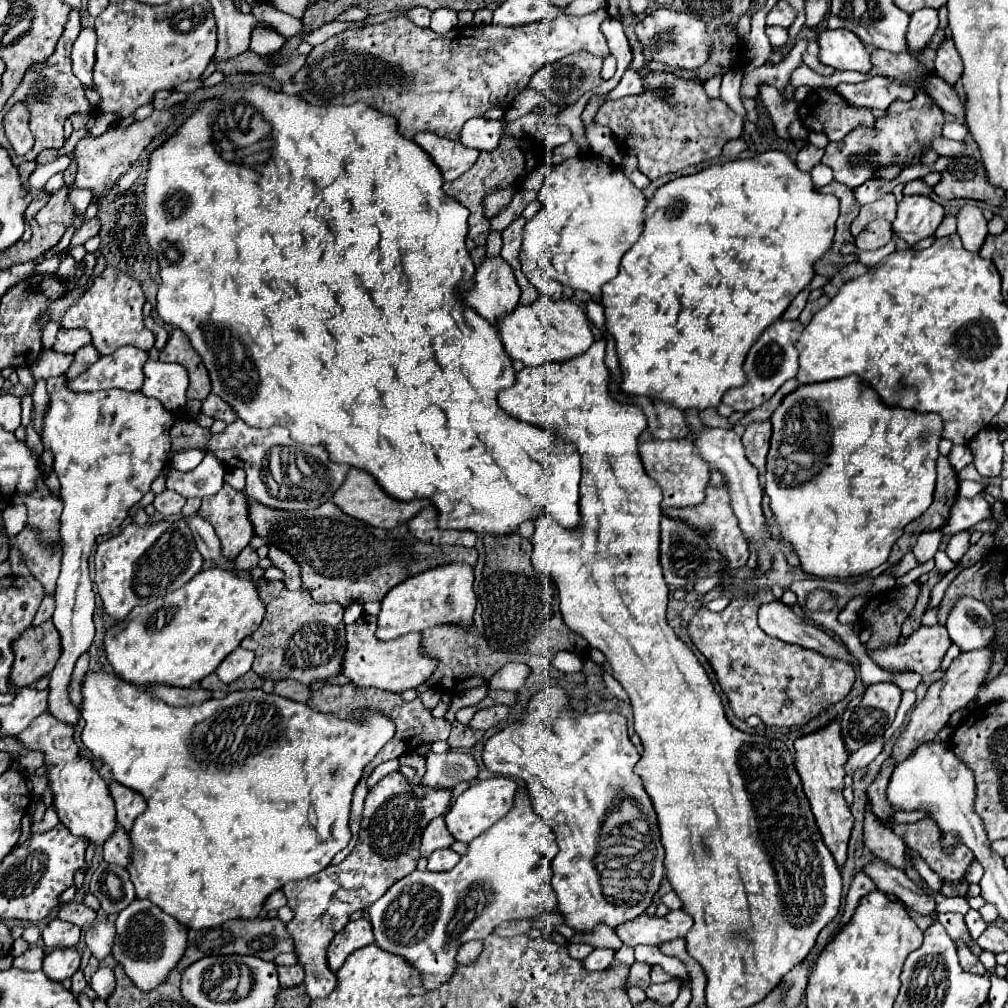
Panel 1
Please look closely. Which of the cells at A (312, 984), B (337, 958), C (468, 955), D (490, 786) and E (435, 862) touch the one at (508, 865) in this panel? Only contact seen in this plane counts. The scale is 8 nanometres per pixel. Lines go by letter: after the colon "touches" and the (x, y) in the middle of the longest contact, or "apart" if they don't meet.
A: touches (389, 888)
B: touches (372, 927)
C: touches (461, 944)
D: touches (498, 819)
E: touches (445, 871)

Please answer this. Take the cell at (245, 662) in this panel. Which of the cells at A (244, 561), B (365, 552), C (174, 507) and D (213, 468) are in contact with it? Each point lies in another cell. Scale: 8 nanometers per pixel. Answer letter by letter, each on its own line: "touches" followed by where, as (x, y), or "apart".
A: apart
B: apart
C: apart
D: apart

